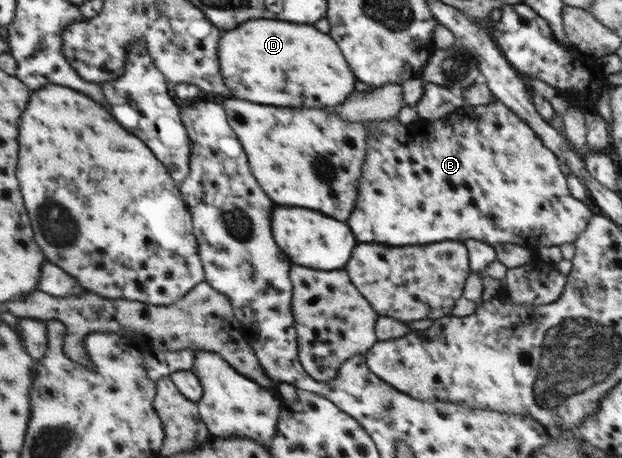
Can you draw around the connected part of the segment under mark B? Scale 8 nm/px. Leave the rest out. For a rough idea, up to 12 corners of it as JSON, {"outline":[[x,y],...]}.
{"outline":[[499,99],[371,121],[361,242],[531,252],[587,206]]}

